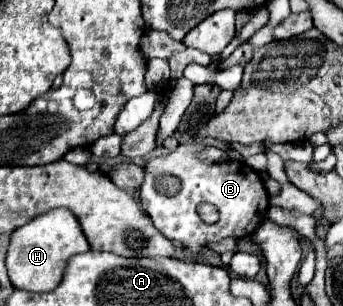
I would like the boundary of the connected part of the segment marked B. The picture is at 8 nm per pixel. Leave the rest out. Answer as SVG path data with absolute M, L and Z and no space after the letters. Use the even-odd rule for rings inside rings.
M193 140L179 144L171 154L151 158L145 166L145 180L139 192L141 206L151 216L155 228L169 240L177 242L187 254L197 254L207 244L225 240L225 236L249 236L253 228L267 218L269 210L269 194L261 176L245 162L201 160L199 152L205 146L203 140ZM201 202L217 206L219 220L215 224L205 224L197 214Z

